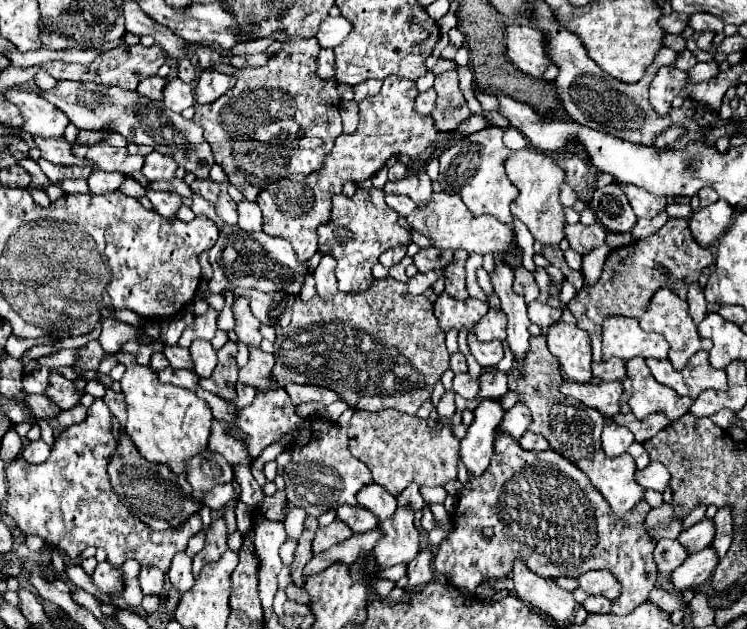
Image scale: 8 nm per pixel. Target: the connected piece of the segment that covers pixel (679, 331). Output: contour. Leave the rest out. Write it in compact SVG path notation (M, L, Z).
M667 288L663 290L657 290L645 310L645 316L639 318L639 326L643 330L649 330L649 332L659 332L665 336L665 340L669 342L669 362L675 370L681 370L685 368L689 356L693 352L699 352L699 350L709 350L711 344L709 340L697 336L697 326L693 322L693 318L689 316L689 306L685 300L681 300L679 296L673 296L673 292L669 292Z

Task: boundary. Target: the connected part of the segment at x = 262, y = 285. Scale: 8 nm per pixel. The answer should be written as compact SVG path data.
M223 224L219 228L219 238L215 246L209 250L209 264L213 268L213 276L209 280L209 288L217 294L233 292L235 288L257 288L261 292L285 292L285 294L299 294L303 274L319 264L321 254L317 252L307 262L297 262L291 244L283 238L267 236L265 232L245 232L239 226Z

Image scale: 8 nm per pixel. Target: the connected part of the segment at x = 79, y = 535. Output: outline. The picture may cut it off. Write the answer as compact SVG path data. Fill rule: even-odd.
M97 398L89 408L89 416L81 424L65 428L51 448L51 456L43 464L31 464L17 458L7 464L9 494L5 500L7 514L25 534L41 536L71 560L79 558L89 546L103 548L109 564L121 566L127 560L137 560L141 566L157 566L167 572L177 552L187 548L189 538L201 530L201 518L191 516L181 530L153 532L119 502L107 474L109 460L117 448L111 434L111 412Z

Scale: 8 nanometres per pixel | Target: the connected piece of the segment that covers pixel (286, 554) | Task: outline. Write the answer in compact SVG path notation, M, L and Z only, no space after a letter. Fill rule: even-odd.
M287 538L285 544L283 544L281 550L279 550L279 556L281 556L281 560L283 560L283 566L289 566L289 564L291 564L295 548L297 548L297 541L289 540L289 538Z

